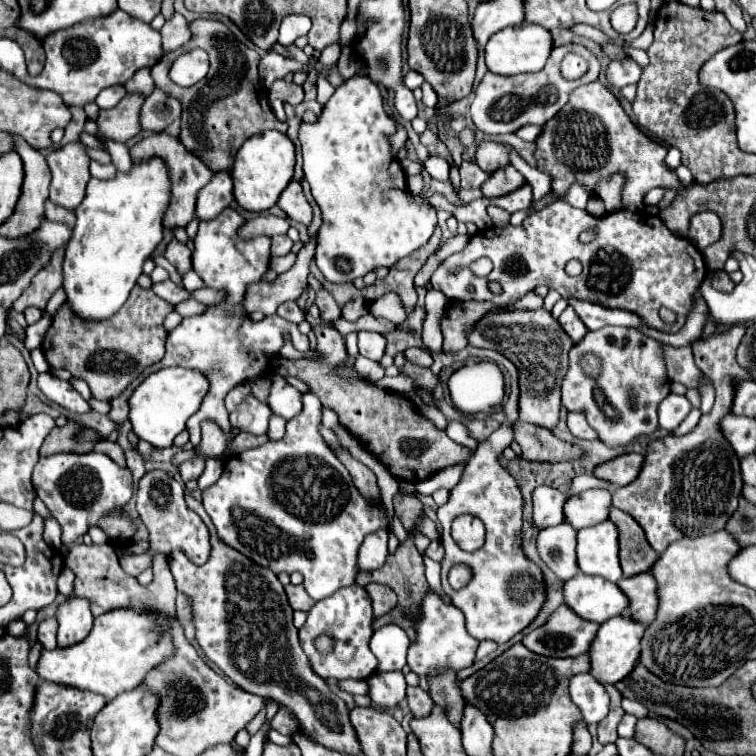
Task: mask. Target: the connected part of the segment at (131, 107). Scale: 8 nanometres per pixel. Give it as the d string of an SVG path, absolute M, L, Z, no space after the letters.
M127 93L113 109L101 109L97 117L97 139L125 143L141 131L139 111L145 97L137 93Z

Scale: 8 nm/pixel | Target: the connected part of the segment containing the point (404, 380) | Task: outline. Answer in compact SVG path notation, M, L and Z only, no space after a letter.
M398 375L396 377L385 376L377 383L373 383L375 387L380 389L387 389L395 392L410 392L413 390L413 380L405 375Z

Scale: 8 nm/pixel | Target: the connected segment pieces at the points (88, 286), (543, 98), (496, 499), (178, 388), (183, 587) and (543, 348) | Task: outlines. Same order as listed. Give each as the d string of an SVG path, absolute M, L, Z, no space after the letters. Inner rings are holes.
M159 157L143 159L133 163L127 173L117 171L115 179L91 179L87 185L87 195L79 205L77 225L67 243L65 263L63 263L63 287L67 291L67 301L73 311L83 319L109 319L115 315L135 287L137 277L143 273L143 263L155 253L163 239L163 217L171 201L171 179L167 165Z
M567 43L567 45L559 45L551 51L551 57L547 61L547 65L537 71L537 73L523 73L523 75L497 75L487 71L485 77L481 79L477 91L475 91L475 101L471 105L471 119L475 123L475 127L487 135L497 135L497 133L515 133L517 129L521 129L523 125L535 123L535 125L545 125L549 119L553 119L563 105L569 101L569 95L573 93L573 89L577 89L579 85L587 85L591 81L597 81L601 71L601 61L597 55L593 55L585 45L581 43ZM575 51L579 55L583 55L589 61L589 71L587 75L583 75L577 81L567 81L561 77L559 65L561 59L569 53Z
M505 421L485 441L479 443L475 455L469 459L465 473L457 487L451 489L449 501L439 507L439 521L443 527L441 543L445 547L445 559L441 563L443 591L451 597L451 603L463 611L465 627L477 641L495 641L497 645L507 643L519 631L523 631L539 615L545 603L545 579L541 567L525 557L521 547L521 511L523 499L515 479L499 465L499 453L513 441L513 423ZM469 513L485 525L485 545L479 551L461 551L451 537L451 523L455 517ZM453 565L471 567L471 581L455 591L447 583L447 573Z
M169 367L157 373L151 373L131 395L131 413L133 431L139 439L149 441L157 449L173 445L173 439L185 429L187 419L201 407L203 397L209 391L209 379L197 369Z
M185 495L185 501L203 519L203 523L209 529L209 535L211 535L211 557L209 557L209 561L205 565L199 567L199 565L193 565L187 559L187 555L183 555L181 551L171 551L169 553L169 565L171 565L171 573L175 577L177 589L187 593L193 599L197 641L199 641L205 657L209 661L213 661L243 691L275 699L277 703L281 703L287 709L291 709L297 715L297 719L301 721L301 725L311 733L311 737L317 743L323 743L327 749L335 749L335 751L339 751L343 755L357 755L361 751L359 749L361 745L359 745L355 729L351 727L349 709L347 709L345 701L339 699L329 689L325 679L321 679L317 673L313 673L309 657L301 649L299 635L297 635L297 629L293 625L293 609L291 609L291 605L287 601L285 589L279 583L277 575L271 569L255 565L255 561L251 561L243 553L239 553L237 549L225 545L219 539L217 529L211 523L209 515L205 513L201 501L193 499L191 495Z
M545 307L535 311L491 311L473 325L473 329L467 333L467 341L473 347L499 351L519 367L521 421L547 429L553 429L557 425L561 409L561 381L569 367L567 353L573 347L573 339L563 331L559 321L553 319Z

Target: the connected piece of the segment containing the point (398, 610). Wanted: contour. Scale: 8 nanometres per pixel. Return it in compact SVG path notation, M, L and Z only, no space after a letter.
M409 535L409 541L399 545L397 553L395 555L389 555L387 559L387 565L383 565L381 569L375 569L375 571L361 571L359 577L357 577L357 583L359 581L377 581L377 583L383 583L387 587L391 587L395 593L397 593L397 607L393 611L389 611L389 615L383 615L379 619L375 619L373 623L373 629L379 628L381 625L387 625L387 623L395 623L399 627L403 627L409 635L411 641L415 641L415 621L421 617L421 603L425 599L425 595L429 593L429 585L425 581L425 573L423 573L425 565L423 565L423 557L421 553L415 549L413 541L411 541L411 535Z

